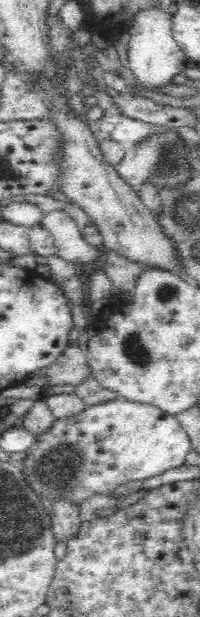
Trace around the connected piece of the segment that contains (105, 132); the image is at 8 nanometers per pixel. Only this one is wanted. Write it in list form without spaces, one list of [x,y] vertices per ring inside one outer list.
[[[108,114],[89,124],[97,139],[112,139],[125,146],[137,144],[142,139],[146,139],[152,131],[152,125],[136,119],[129,119],[121,114]]]

